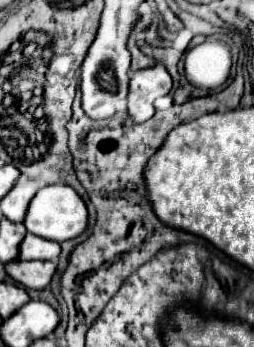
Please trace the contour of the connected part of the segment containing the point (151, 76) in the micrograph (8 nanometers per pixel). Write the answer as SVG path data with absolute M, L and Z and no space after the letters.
M163 65L145 67L139 71L131 71L129 79L129 97L127 97L127 113L133 123L143 123L155 113L153 101L157 97L171 91L173 81Z

